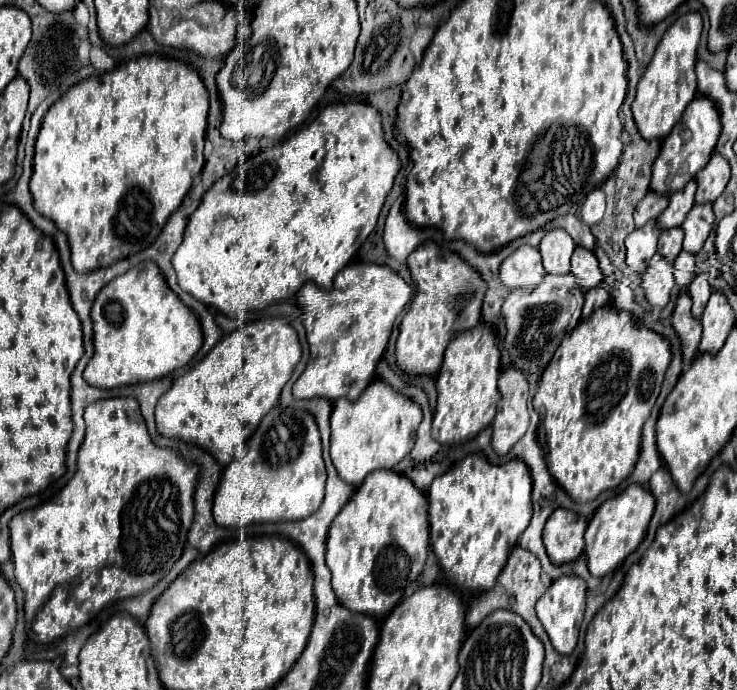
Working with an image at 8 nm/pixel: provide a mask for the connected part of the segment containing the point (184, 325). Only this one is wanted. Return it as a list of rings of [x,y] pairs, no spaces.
[[[144,262],[130,268],[126,274],[108,282],[96,296],[92,306],[94,322],[94,356],[84,370],[84,378],[94,388],[116,388],[164,378],[170,372],[186,366],[202,346],[202,328],[194,312],[180,298],[168,298],[168,284],[154,262]]]

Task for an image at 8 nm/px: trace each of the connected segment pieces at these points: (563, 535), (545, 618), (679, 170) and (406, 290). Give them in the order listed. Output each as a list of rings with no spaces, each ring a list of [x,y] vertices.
[[[556,508],[544,526],[544,546],[554,564],[576,560],[584,552],[586,518],[568,508]]]
[[[562,576],[552,582],[552,586],[542,594],[542,598],[536,602],[536,614],[538,620],[542,622],[546,634],[550,636],[552,646],[560,654],[572,654],[576,642],[578,642],[578,632],[580,624],[584,618],[584,608],[586,608],[586,582],[580,576]]]
[[[696,96],[690,102],[690,106],[686,106],[680,122],[664,138],[660,154],[658,154],[658,158],[654,162],[654,168],[652,168],[650,188],[658,194],[668,194],[668,196],[678,192],[680,188],[684,188],[686,182],[694,180],[696,172],[706,166],[706,162],[708,162],[710,154],[714,152],[714,146],[718,142],[718,134],[720,134],[718,108],[714,106],[714,102],[710,102],[710,98]]]
[[[352,262],[348,264],[336,278],[330,290],[322,290],[314,286],[312,282],[306,282],[298,294],[298,306],[304,310],[302,324],[306,328],[306,336],[310,342],[312,358],[302,372],[302,376],[294,384],[294,396],[296,398],[314,398],[322,396],[326,400],[338,400],[342,396],[358,398],[358,394],[374,380],[374,370],[386,350],[394,320],[404,310],[408,300],[412,298],[412,288],[396,274],[392,268],[382,264],[370,264],[370,262]]]

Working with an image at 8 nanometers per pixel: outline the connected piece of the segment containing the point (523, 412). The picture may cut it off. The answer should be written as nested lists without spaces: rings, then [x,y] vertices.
[[[508,368],[498,378],[498,390],[502,394],[496,418],[492,422],[492,444],[498,454],[506,454],[526,432],[530,416],[526,408],[528,400],[528,376],[518,368]]]

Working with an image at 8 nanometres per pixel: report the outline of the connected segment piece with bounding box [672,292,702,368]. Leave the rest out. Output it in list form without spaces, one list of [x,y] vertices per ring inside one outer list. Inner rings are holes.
[[[680,292],[678,302],[676,302],[676,310],[672,314],[672,324],[674,324],[676,332],[682,338],[684,368],[688,368],[690,362],[696,358],[696,354],[698,354],[698,342],[700,342],[700,336],[702,336],[700,318],[692,316],[690,306],[692,306],[692,298],[688,296],[688,292]]]

